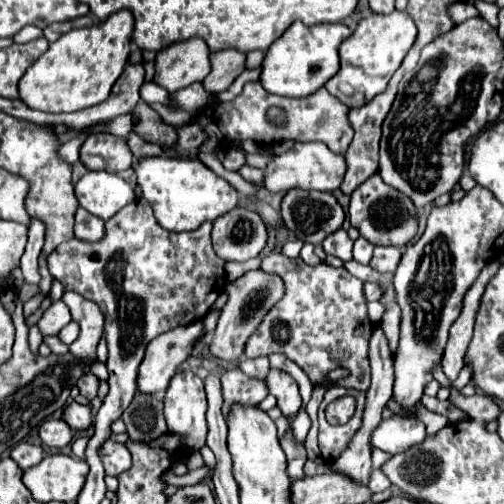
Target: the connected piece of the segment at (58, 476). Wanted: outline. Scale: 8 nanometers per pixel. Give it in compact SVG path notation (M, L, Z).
M48 455L44 461L24 473L24 485L40 503L76 501L88 475L84 459L68 455Z

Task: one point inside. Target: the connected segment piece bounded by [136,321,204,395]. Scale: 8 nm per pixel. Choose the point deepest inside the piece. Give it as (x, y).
(162, 358)

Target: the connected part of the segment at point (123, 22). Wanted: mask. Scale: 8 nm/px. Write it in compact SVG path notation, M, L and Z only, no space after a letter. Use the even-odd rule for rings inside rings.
M116 11L104 23L64 33L58 41L50 43L48 51L20 79L18 93L22 103L44 113L72 113L102 103L128 61L132 27L132 13Z

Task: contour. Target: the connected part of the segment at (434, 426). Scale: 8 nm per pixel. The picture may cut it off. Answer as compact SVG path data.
M416 403L416 407L418 407L418 419L426 425L426 431L428 431L428 433L440 431L444 425L448 425L448 419L446 419L446 417L442 417L442 415L438 415L438 413L432 413L432 411L424 409L420 403Z

